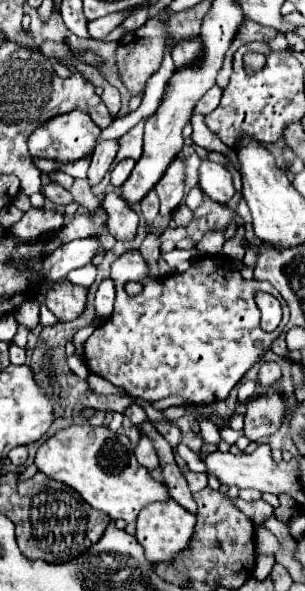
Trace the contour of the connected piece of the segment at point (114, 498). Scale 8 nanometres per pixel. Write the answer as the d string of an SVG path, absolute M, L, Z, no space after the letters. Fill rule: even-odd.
M71 425L47 439L35 457L41 473L73 487L93 509L107 513L111 519L133 523L143 507L155 501L169 501L165 485L155 481L133 455L133 445L125 435L113 433L107 427Z

